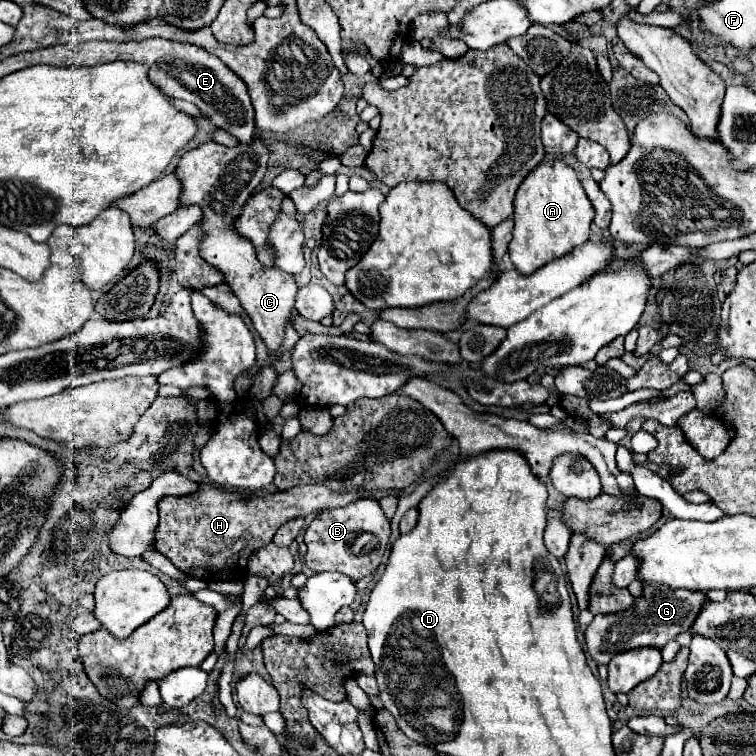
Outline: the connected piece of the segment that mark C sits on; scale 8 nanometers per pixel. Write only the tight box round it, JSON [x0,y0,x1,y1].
[175,138,299,354]

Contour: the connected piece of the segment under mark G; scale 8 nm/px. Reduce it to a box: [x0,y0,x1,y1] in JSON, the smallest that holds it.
[585,586,705,664]

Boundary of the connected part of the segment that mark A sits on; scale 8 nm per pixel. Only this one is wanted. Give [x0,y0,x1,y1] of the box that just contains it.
[509,160,595,274]

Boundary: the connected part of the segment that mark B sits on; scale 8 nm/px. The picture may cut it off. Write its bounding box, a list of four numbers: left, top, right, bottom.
[305,498,389,580]

